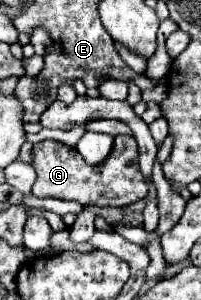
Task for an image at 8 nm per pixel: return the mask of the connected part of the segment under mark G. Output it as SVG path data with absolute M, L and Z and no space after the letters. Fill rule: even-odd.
M129 134L115 136L113 150L105 164L89 166L79 156L79 152L69 150L65 144L55 140L43 140L33 144L33 168L37 172L37 182L33 184L33 196L39 198L61 198L75 200L81 204L95 206L127 206L137 200L143 200L147 194L147 186L143 174L139 170L137 160L137 144Z

